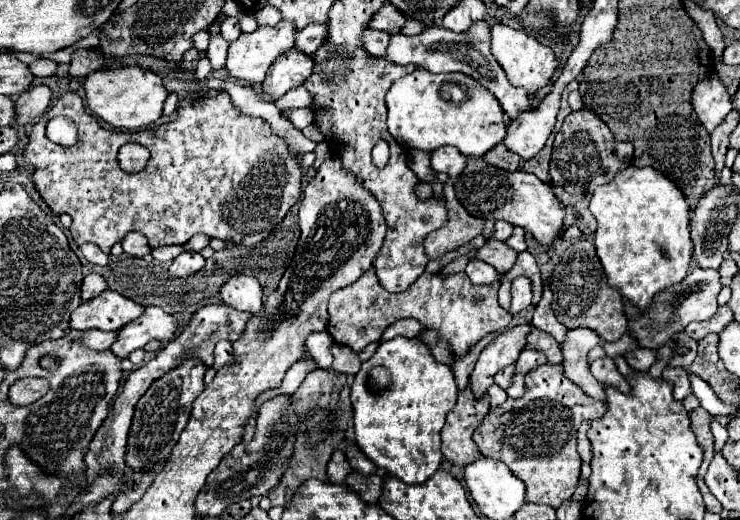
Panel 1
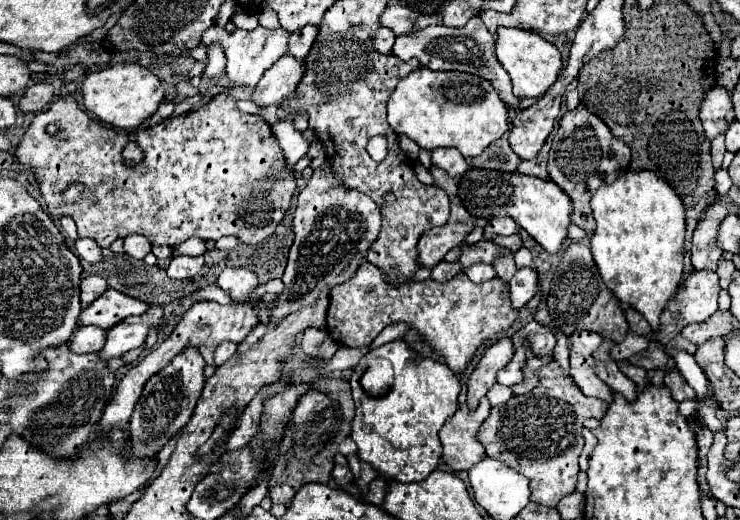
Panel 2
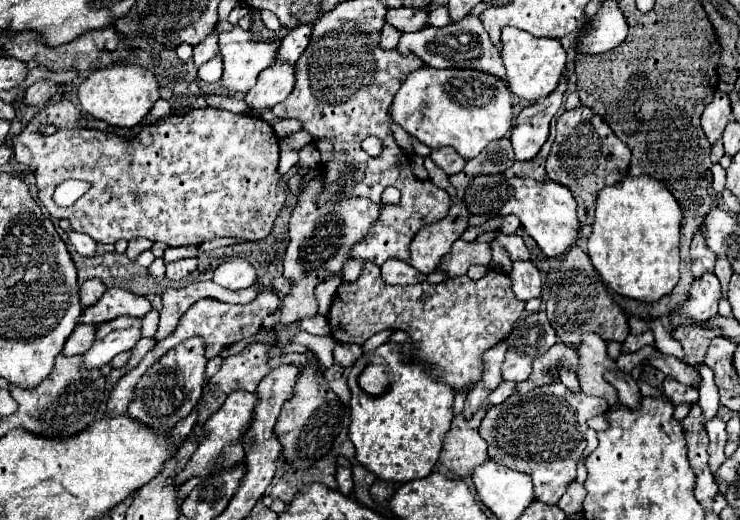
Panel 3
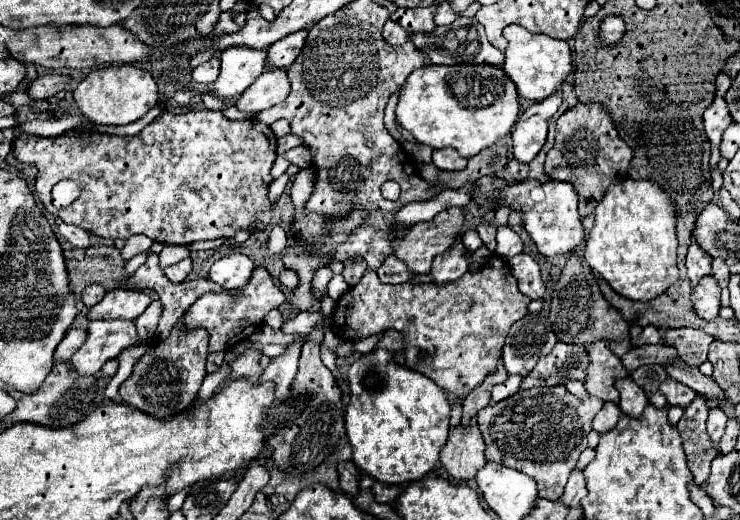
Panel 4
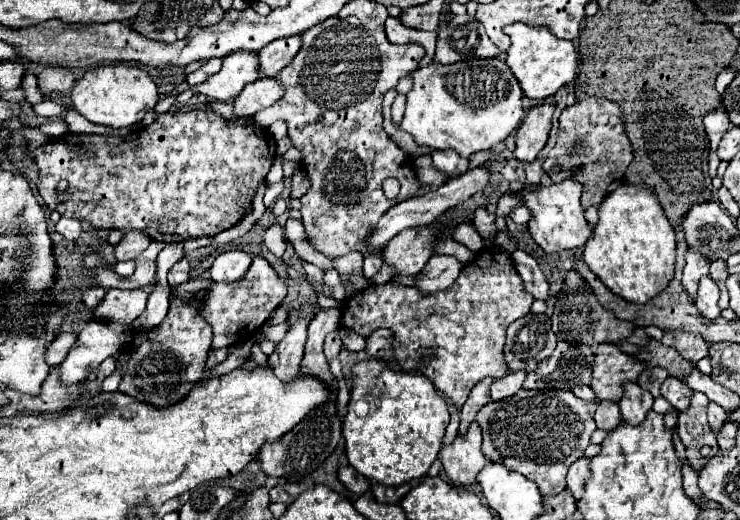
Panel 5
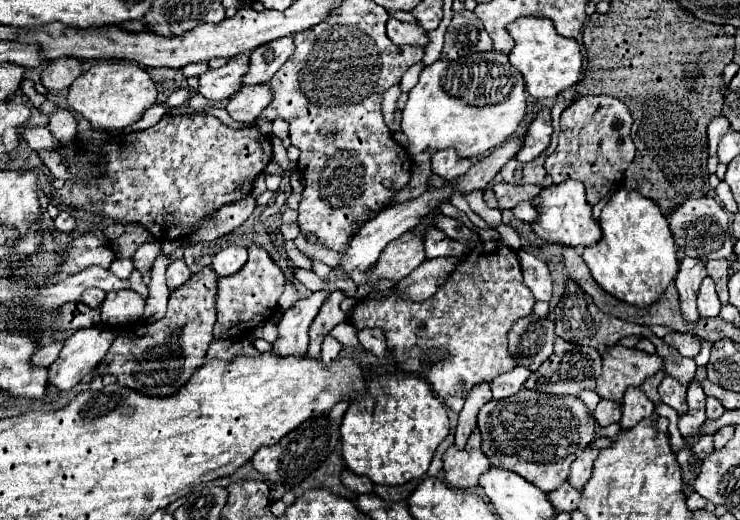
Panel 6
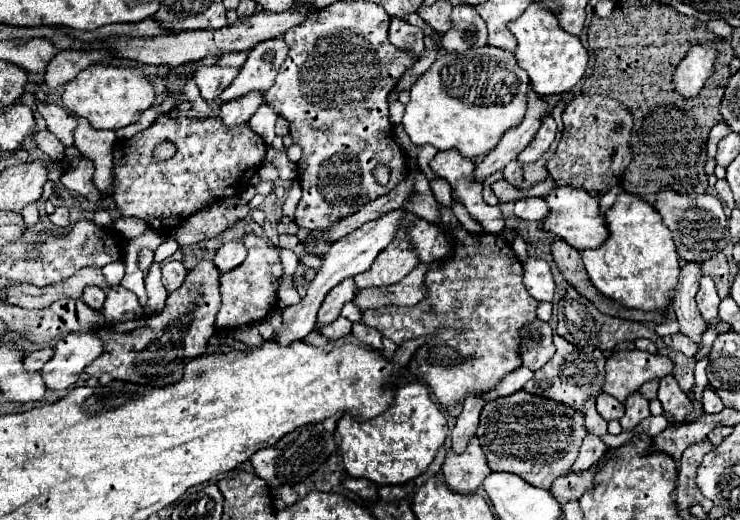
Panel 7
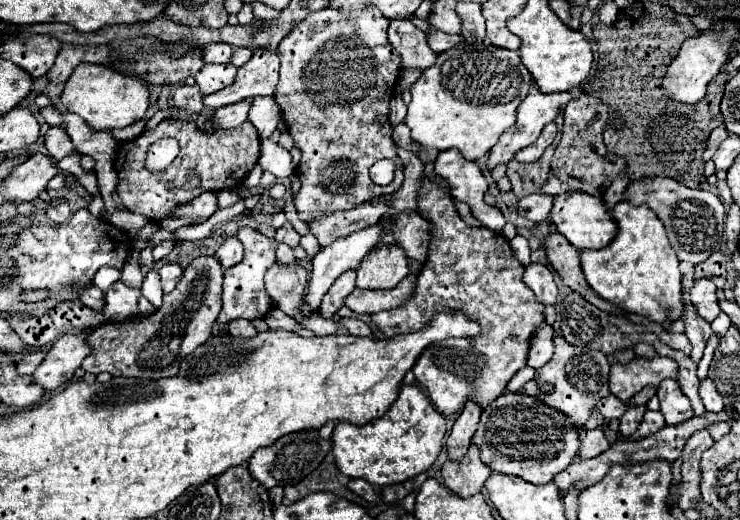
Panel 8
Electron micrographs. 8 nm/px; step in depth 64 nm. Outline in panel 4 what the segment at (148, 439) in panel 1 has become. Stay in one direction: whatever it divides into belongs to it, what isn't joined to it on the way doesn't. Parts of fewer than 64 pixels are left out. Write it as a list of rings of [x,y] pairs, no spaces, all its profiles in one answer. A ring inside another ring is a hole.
[[[178,320],[170,336],[150,344],[144,356],[134,364],[130,378],[120,386],[120,398],[126,404],[132,404],[134,408],[158,418],[174,416],[176,412],[186,410],[196,398],[206,376],[206,356],[208,332],[204,332],[204,328],[188,330],[184,328],[184,322]]]

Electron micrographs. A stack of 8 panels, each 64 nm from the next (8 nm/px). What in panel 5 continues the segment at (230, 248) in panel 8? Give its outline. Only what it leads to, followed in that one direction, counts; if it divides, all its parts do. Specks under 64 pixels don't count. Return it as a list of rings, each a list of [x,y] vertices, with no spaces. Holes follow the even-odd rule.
[[[244,250],[222,252],[216,256],[216,260],[210,268],[210,278],[214,282],[236,282],[246,274],[250,262],[252,262],[252,258]]]

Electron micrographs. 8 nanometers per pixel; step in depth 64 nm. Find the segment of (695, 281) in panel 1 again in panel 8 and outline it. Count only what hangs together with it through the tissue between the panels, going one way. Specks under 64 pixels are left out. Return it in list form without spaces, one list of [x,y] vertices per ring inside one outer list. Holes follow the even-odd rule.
[[[708,278],[694,282],[694,288],[690,288],[690,298],[692,298],[692,304],[694,304],[698,316],[704,318],[706,322],[712,322],[720,314],[716,286]]]

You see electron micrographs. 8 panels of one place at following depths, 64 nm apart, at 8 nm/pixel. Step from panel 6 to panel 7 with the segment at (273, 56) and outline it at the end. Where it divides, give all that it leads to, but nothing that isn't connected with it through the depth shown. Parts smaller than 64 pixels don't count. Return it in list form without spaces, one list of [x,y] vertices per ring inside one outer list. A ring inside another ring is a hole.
[[[268,40],[268,44],[256,44],[256,48],[248,52],[248,60],[240,68],[234,84],[228,86],[214,102],[230,102],[246,96],[248,92],[266,94],[268,88],[272,88],[286,54],[288,46],[284,44],[284,40]]]

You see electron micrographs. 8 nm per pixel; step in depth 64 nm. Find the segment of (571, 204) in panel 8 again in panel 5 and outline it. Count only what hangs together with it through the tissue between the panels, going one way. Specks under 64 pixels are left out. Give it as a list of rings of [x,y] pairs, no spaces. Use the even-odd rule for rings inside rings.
[[[564,180],[550,186],[526,186],[522,190],[524,204],[532,210],[532,218],[528,222],[528,230],[532,238],[546,250],[546,252],[560,252],[560,250],[574,250],[586,246],[586,242],[594,234],[594,226],[586,222],[584,208],[580,204],[582,188],[576,180]]]

